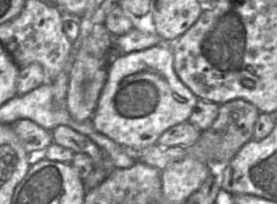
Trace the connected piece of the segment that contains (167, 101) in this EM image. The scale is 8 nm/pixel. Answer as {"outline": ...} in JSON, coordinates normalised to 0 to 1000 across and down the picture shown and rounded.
{"outline":[[[581,225],[430,265],[390,324],[379,417],[329,578],[343,637],[469,745],[502,745],[567,701],[570,676],[614,623],[679,593],[715,475],[646,387],[628,343],[628,260]]]}

